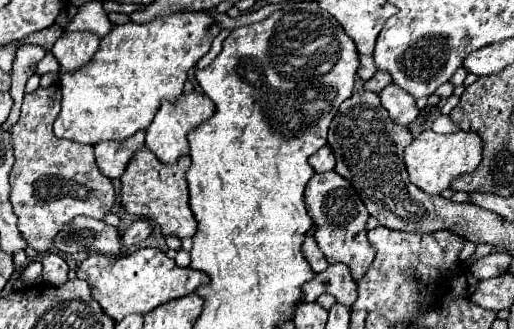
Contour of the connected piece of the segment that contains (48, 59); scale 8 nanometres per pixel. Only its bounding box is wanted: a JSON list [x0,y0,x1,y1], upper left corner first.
[36,52,60,74]

